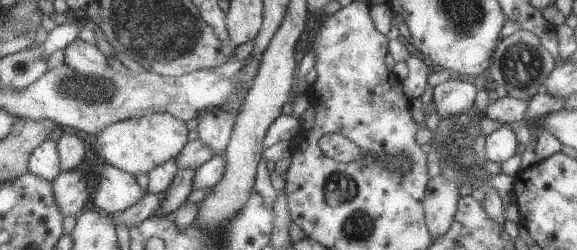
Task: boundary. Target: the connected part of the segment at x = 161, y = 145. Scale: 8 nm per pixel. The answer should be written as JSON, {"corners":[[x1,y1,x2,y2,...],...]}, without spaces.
{"corners":[[153,113,142,118,128,119,114,123,110,128,97,134,96,151,102,161,139,175,151,173,182,155,191,141,187,122,170,113]]}

